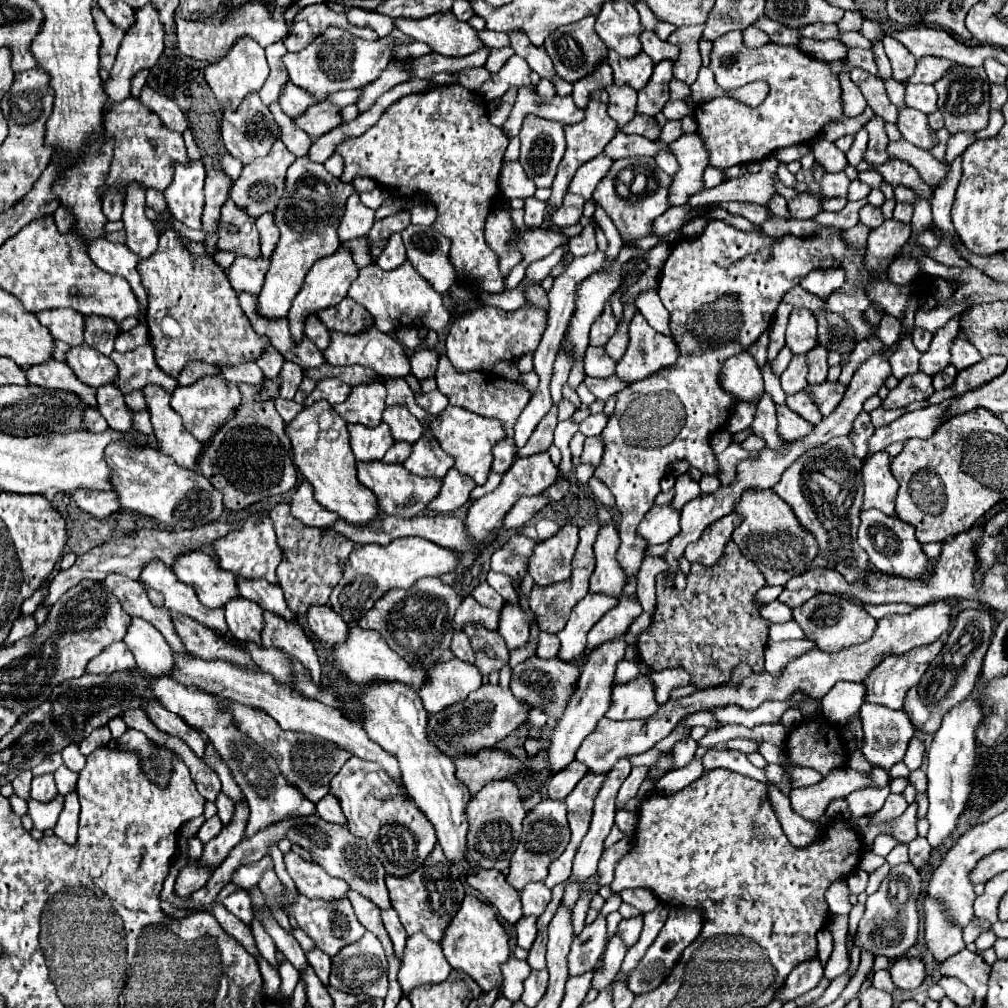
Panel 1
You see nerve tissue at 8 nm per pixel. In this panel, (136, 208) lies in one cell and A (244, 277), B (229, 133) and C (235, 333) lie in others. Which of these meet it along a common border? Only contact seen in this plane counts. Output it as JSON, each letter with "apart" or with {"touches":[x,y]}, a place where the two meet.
{"A":"apart","B":"apart","C":{"touches":[155,249]}}

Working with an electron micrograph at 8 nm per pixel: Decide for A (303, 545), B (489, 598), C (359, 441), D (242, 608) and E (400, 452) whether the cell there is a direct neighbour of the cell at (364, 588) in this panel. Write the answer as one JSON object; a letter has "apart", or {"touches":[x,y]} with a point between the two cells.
{"A":{"touches":[341,576]},"B":"apart","C":"apart","D":"apart","E":"apart"}

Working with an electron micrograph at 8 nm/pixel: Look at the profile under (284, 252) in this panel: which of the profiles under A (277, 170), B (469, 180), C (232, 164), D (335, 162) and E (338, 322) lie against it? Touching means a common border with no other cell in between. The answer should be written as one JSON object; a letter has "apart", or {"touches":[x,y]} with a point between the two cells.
{"A":{"touches":[284,185]},"B":{"touches":[344,182]},"C":"apart","D":{"touches":[330,172]},"E":"apart"}

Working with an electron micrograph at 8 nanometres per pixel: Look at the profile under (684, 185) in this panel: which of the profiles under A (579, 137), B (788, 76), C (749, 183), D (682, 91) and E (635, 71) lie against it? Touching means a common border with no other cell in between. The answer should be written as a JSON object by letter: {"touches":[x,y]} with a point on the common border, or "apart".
{"A":"apart","B":{"touches":[704,147]},"C":{"touches":[693,194]},"D":"apart","E":"apart"}

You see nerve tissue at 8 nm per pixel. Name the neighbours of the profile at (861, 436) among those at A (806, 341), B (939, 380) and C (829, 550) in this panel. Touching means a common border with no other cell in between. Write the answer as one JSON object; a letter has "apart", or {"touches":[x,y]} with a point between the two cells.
{"A":"apart","B":"apart","C":{"touches":[854,448]}}

